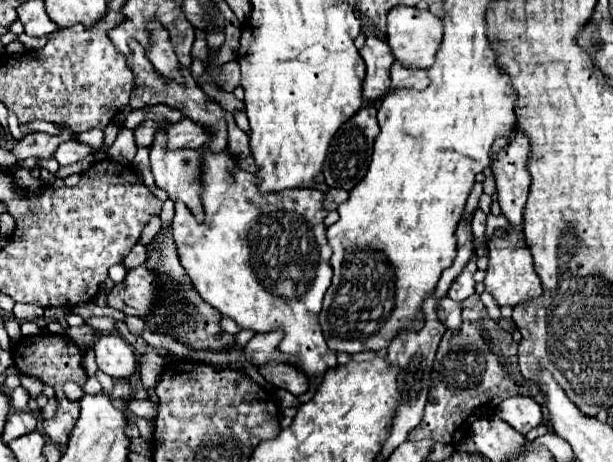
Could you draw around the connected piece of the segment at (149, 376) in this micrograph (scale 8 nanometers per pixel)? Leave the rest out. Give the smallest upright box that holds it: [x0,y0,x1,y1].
[139,345,165,389]

